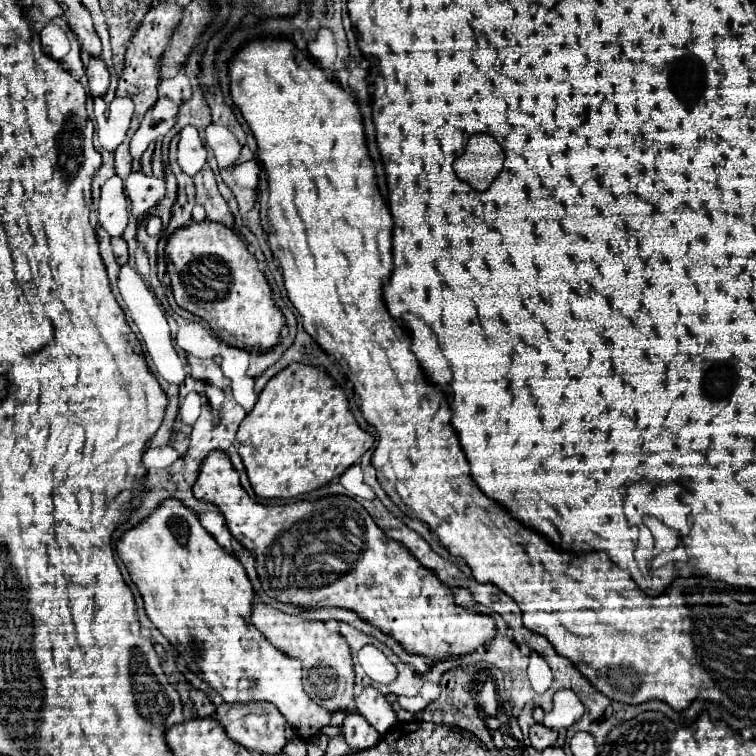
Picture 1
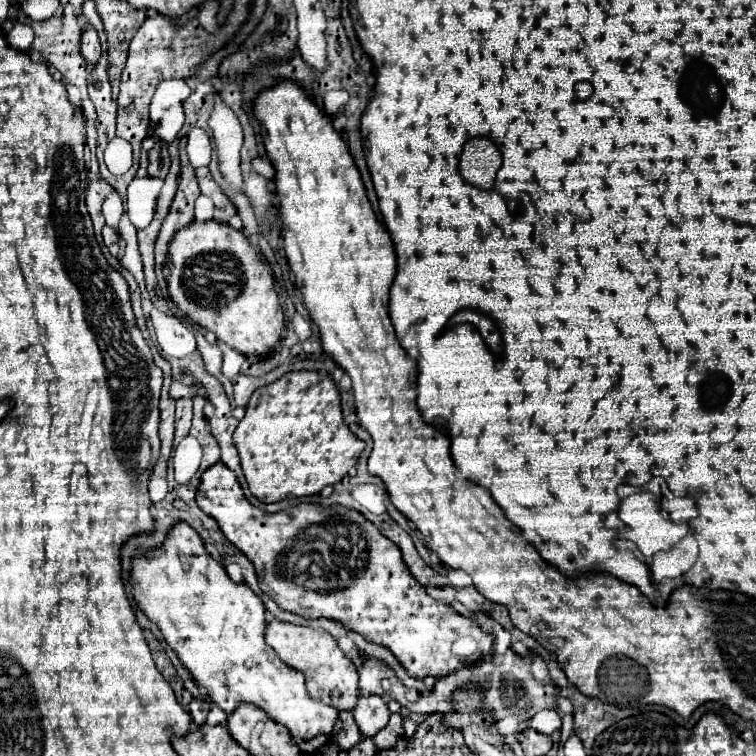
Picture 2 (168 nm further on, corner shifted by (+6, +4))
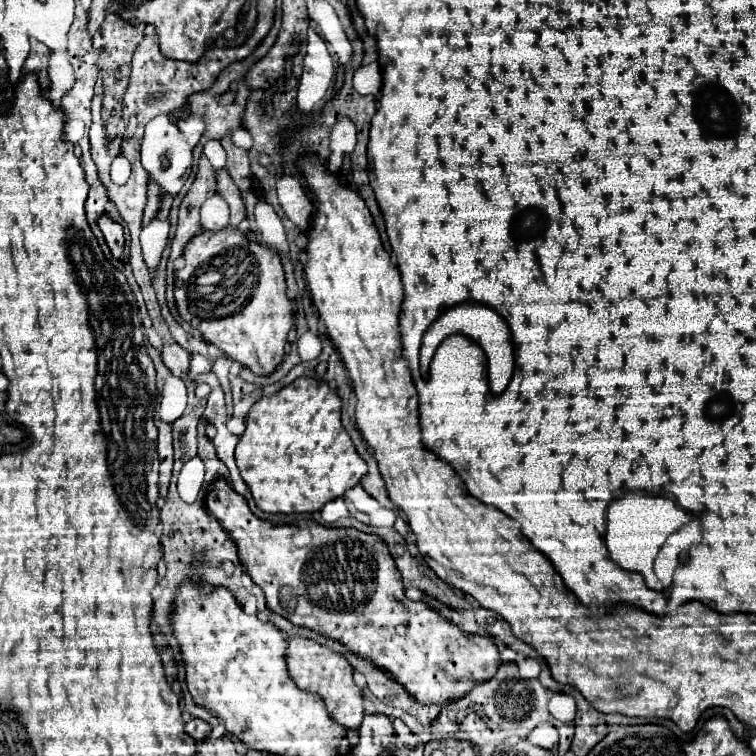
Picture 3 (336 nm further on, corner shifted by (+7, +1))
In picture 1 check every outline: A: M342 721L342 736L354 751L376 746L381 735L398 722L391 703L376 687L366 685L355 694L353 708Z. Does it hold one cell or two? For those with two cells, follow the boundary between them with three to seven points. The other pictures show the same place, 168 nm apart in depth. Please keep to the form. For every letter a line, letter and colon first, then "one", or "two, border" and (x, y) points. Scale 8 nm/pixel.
A: two, border (352, 708), (366, 721), (381, 734)

